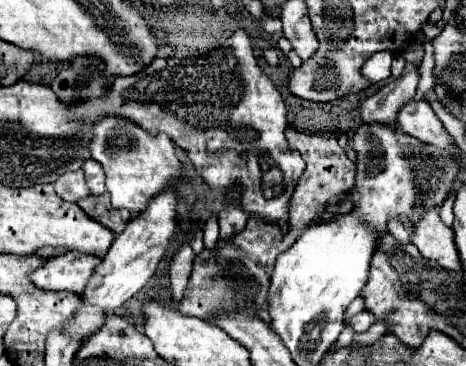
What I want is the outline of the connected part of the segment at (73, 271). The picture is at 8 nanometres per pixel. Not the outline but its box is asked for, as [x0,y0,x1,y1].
[30,252,98,294]

